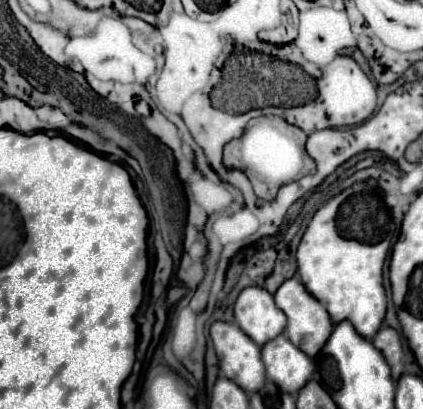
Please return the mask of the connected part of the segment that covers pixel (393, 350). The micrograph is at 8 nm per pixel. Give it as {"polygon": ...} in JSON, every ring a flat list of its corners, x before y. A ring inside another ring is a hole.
{"polygon":[[384,325,372,339,374,347,382,351,382,355,386,357,390,369,392,369,392,379,398,381,398,377,402,375,402,369,404,369,404,363,402,363,402,343,400,343,400,335]]}

